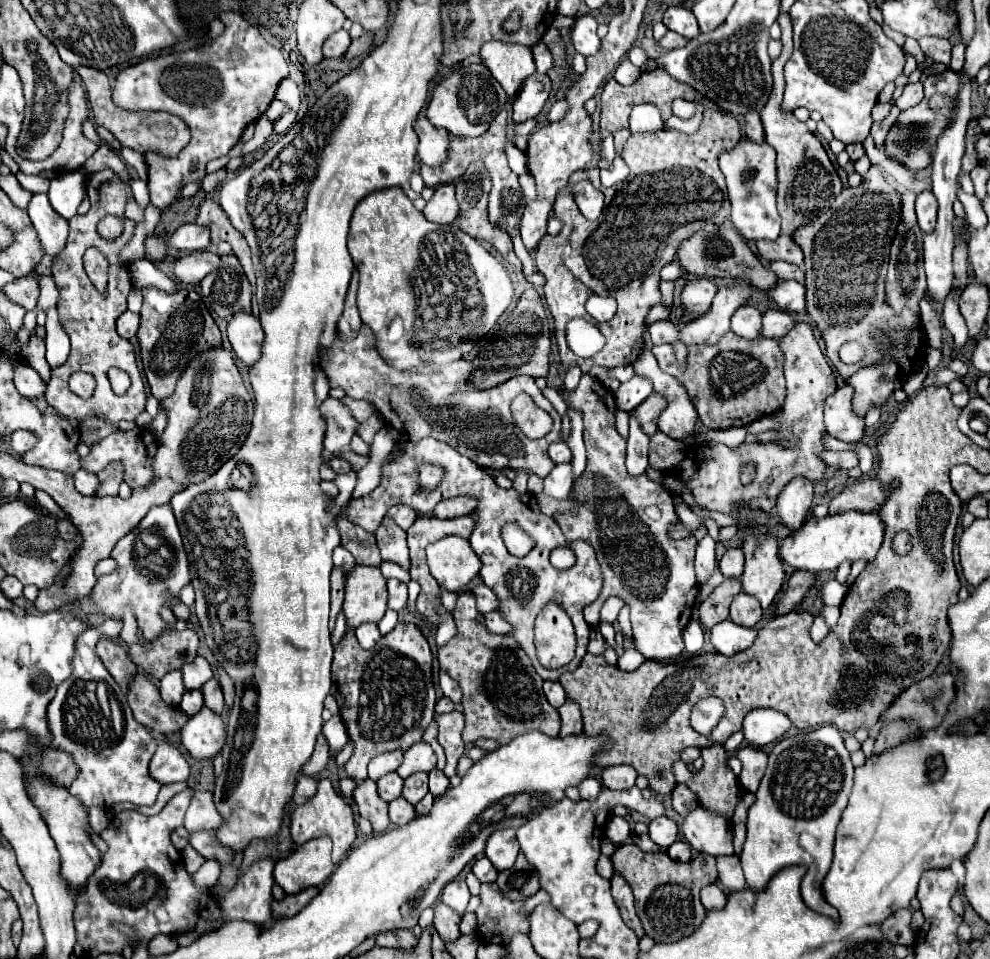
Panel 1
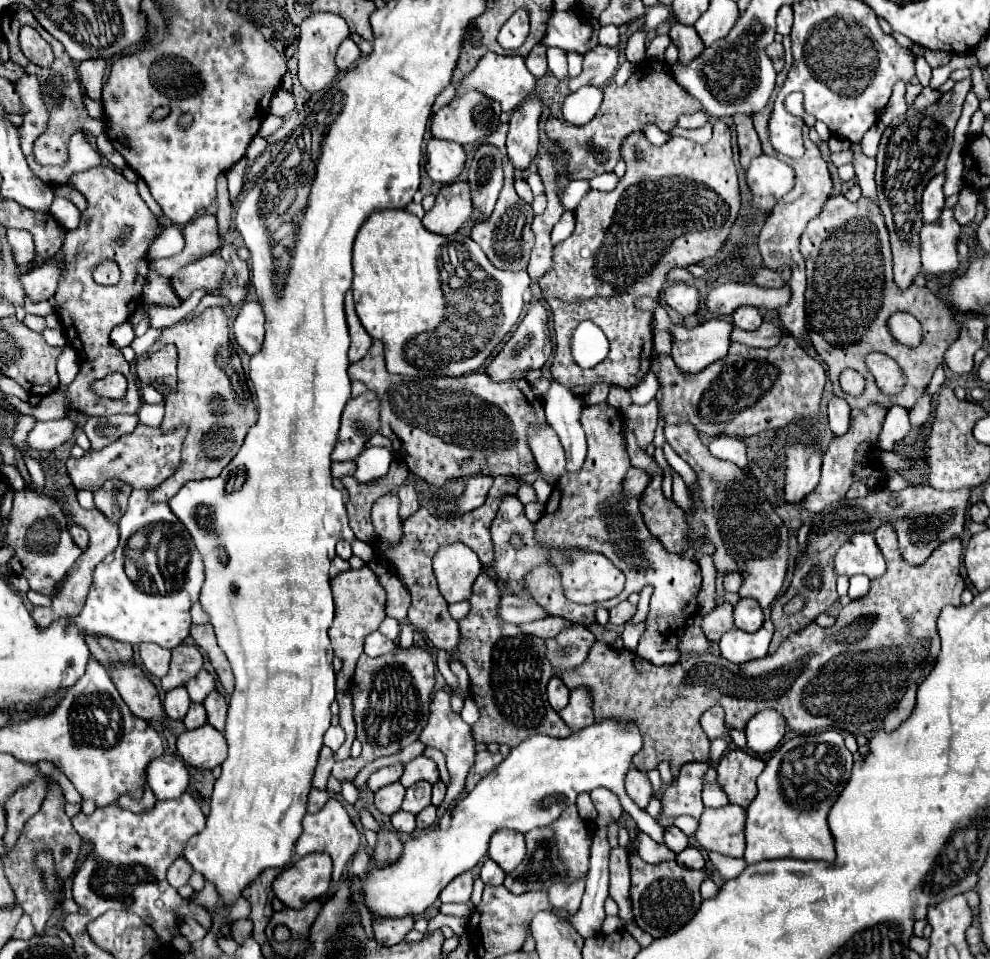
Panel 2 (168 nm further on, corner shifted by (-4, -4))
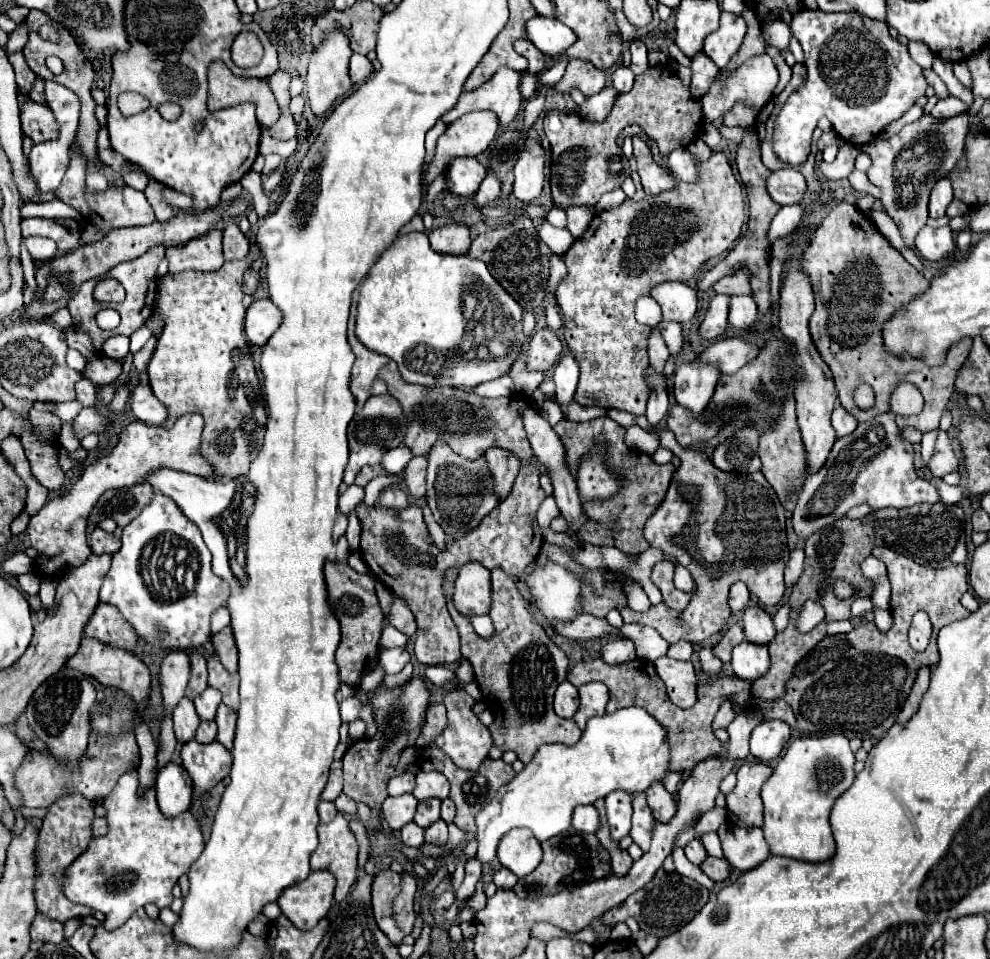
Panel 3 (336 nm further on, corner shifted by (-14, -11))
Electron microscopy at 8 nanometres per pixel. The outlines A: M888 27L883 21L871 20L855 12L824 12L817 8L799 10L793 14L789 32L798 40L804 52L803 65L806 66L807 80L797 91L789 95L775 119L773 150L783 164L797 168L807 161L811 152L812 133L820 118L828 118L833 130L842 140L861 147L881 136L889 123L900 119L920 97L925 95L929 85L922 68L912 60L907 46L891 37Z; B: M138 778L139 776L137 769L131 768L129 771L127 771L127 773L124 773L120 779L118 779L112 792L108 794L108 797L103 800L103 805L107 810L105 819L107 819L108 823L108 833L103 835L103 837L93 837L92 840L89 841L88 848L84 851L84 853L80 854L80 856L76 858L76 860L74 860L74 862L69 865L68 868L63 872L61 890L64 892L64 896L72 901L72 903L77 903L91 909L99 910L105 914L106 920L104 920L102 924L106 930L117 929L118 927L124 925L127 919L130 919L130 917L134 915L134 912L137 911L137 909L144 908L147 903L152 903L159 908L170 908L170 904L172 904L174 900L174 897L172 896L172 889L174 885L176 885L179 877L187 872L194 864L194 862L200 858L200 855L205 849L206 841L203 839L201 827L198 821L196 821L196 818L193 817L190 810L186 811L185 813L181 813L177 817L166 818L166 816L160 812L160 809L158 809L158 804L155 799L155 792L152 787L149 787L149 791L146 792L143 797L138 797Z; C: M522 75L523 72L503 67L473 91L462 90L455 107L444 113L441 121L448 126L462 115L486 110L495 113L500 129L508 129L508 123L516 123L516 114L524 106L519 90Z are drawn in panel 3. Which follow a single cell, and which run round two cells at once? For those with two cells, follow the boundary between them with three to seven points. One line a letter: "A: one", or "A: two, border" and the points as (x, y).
A: one
B: one
C: one

